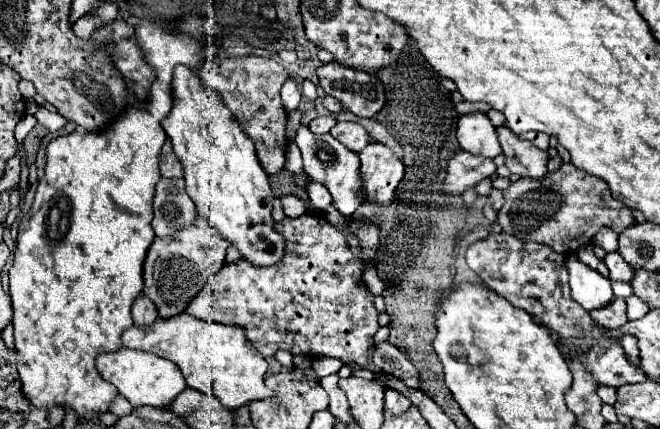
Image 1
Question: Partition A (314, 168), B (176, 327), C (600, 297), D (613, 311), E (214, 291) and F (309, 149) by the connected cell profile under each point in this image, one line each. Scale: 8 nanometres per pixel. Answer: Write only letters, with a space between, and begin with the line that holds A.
A F
B
C
D
E

